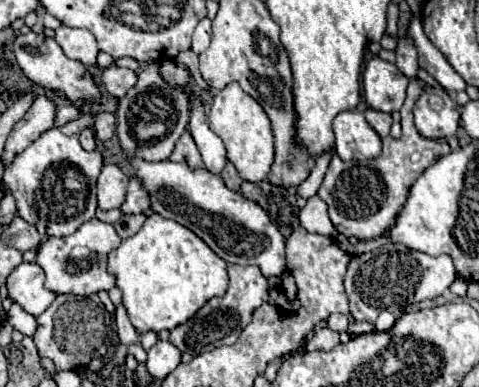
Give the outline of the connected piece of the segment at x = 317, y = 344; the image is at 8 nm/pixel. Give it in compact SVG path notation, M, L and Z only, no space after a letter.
M324 327L324 329L316 331L314 337L312 337L304 347L300 347L300 349L304 349L304 351L330 351L330 349L334 349L338 343L340 343L338 333L332 331L332 329L328 329L328 327Z

